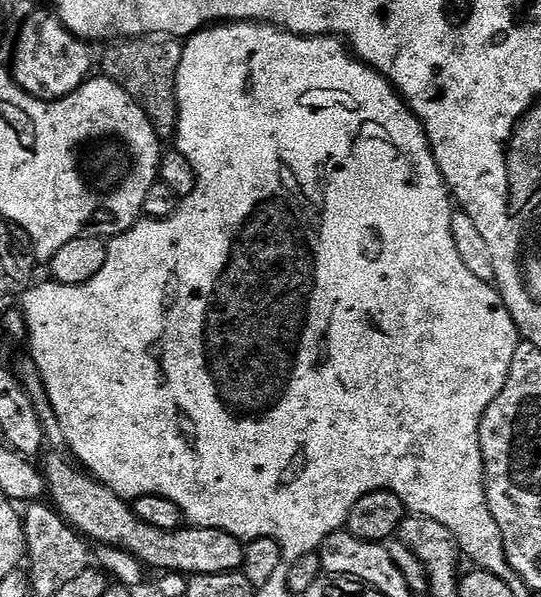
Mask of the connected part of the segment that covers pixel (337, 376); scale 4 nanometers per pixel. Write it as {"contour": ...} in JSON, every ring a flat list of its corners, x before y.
{"contour":[[220,22,215,26,205,26,200,32,187,37,184,44,182,62,178,66,176,80,176,96,178,120,174,137,175,151,186,154,190,158,190,166,196,171,196,185,189,196,179,201,179,208,172,216,164,220,144,218,128,232,111,237,107,241,108,253,106,266,90,278,90,282,82,282,78,286,66,286,55,282,47,282,39,288,33,286,22,297,22,311,26,341,32,347,30,359,36,364,40,377,48,391,54,412,58,414,58,422,62,422,62,432,67,449,82,465,85,472,96,477,101,484,122,499,135,502,143,496,165,496,180,507,180,513,193,528,213,528,226,530,226,534,234,534,234,538,245,542,258,538,274,538,282,546,285,565,290,565,302,554,317,551,325,538,341,531,347,525,350,510,354,510,354,502,374,490,382,490,398,494,402,498,405,509,409,513,426,518,434,518,434,522,442,522,446,530,456,535,461,553,472,560,480,560,479,567,495,576,505,577,512,572,510,562,506,558,506,550,502,542,502,530,498,530,498,522,494,522,494,514,490,514,488,490,484,478,484,459,480,445,480,423,494,398,506,386,506,378,510,374,510,362,514,359,514,350,522,343,520,331,516,328,510,310,504,305,504,299,489,281,474,278,462,258,458,258,458,249,454,246,454,234,450,234,450,222,454,211,454,201,448,191,448,183,436,165,432,147,420,119,413,114,408,105,400,98,399,92,382,74,378,74,357,58,346,47,343,39,335,36,299,36,285,28,277,28,275,24,263,22]]}

